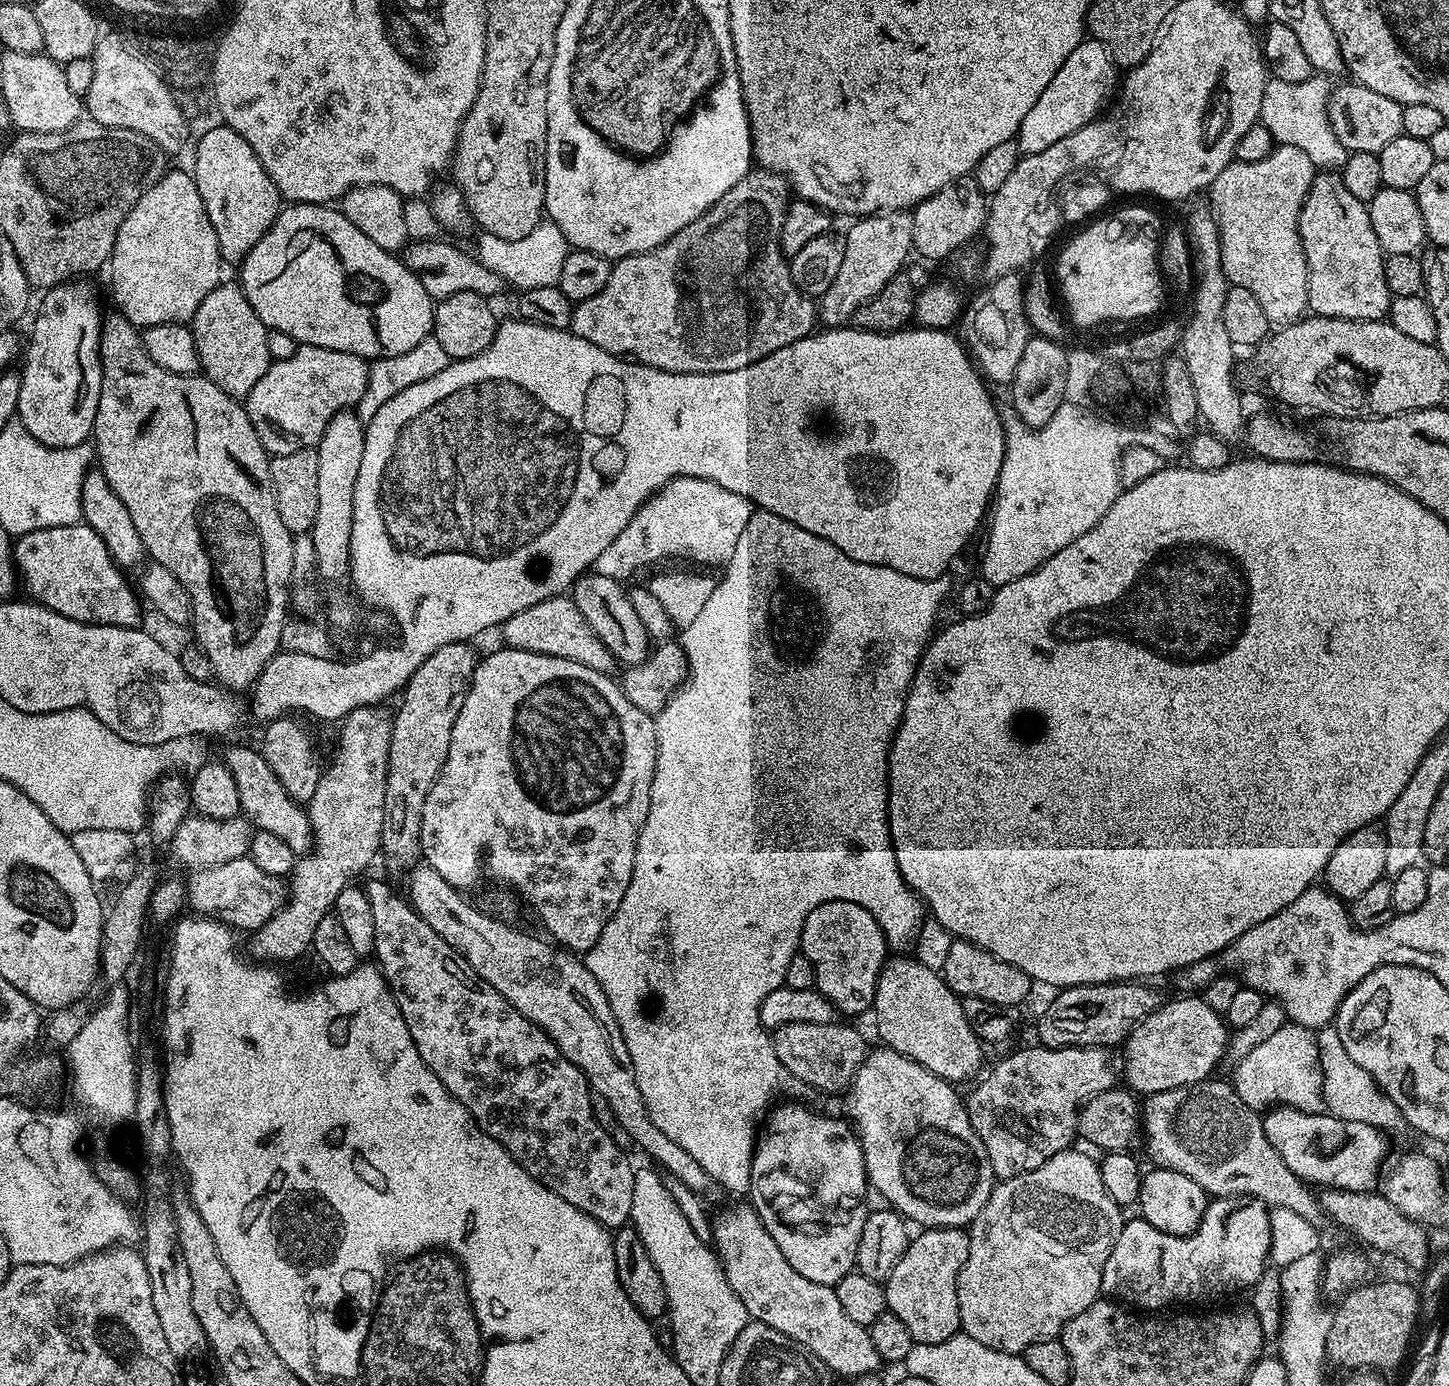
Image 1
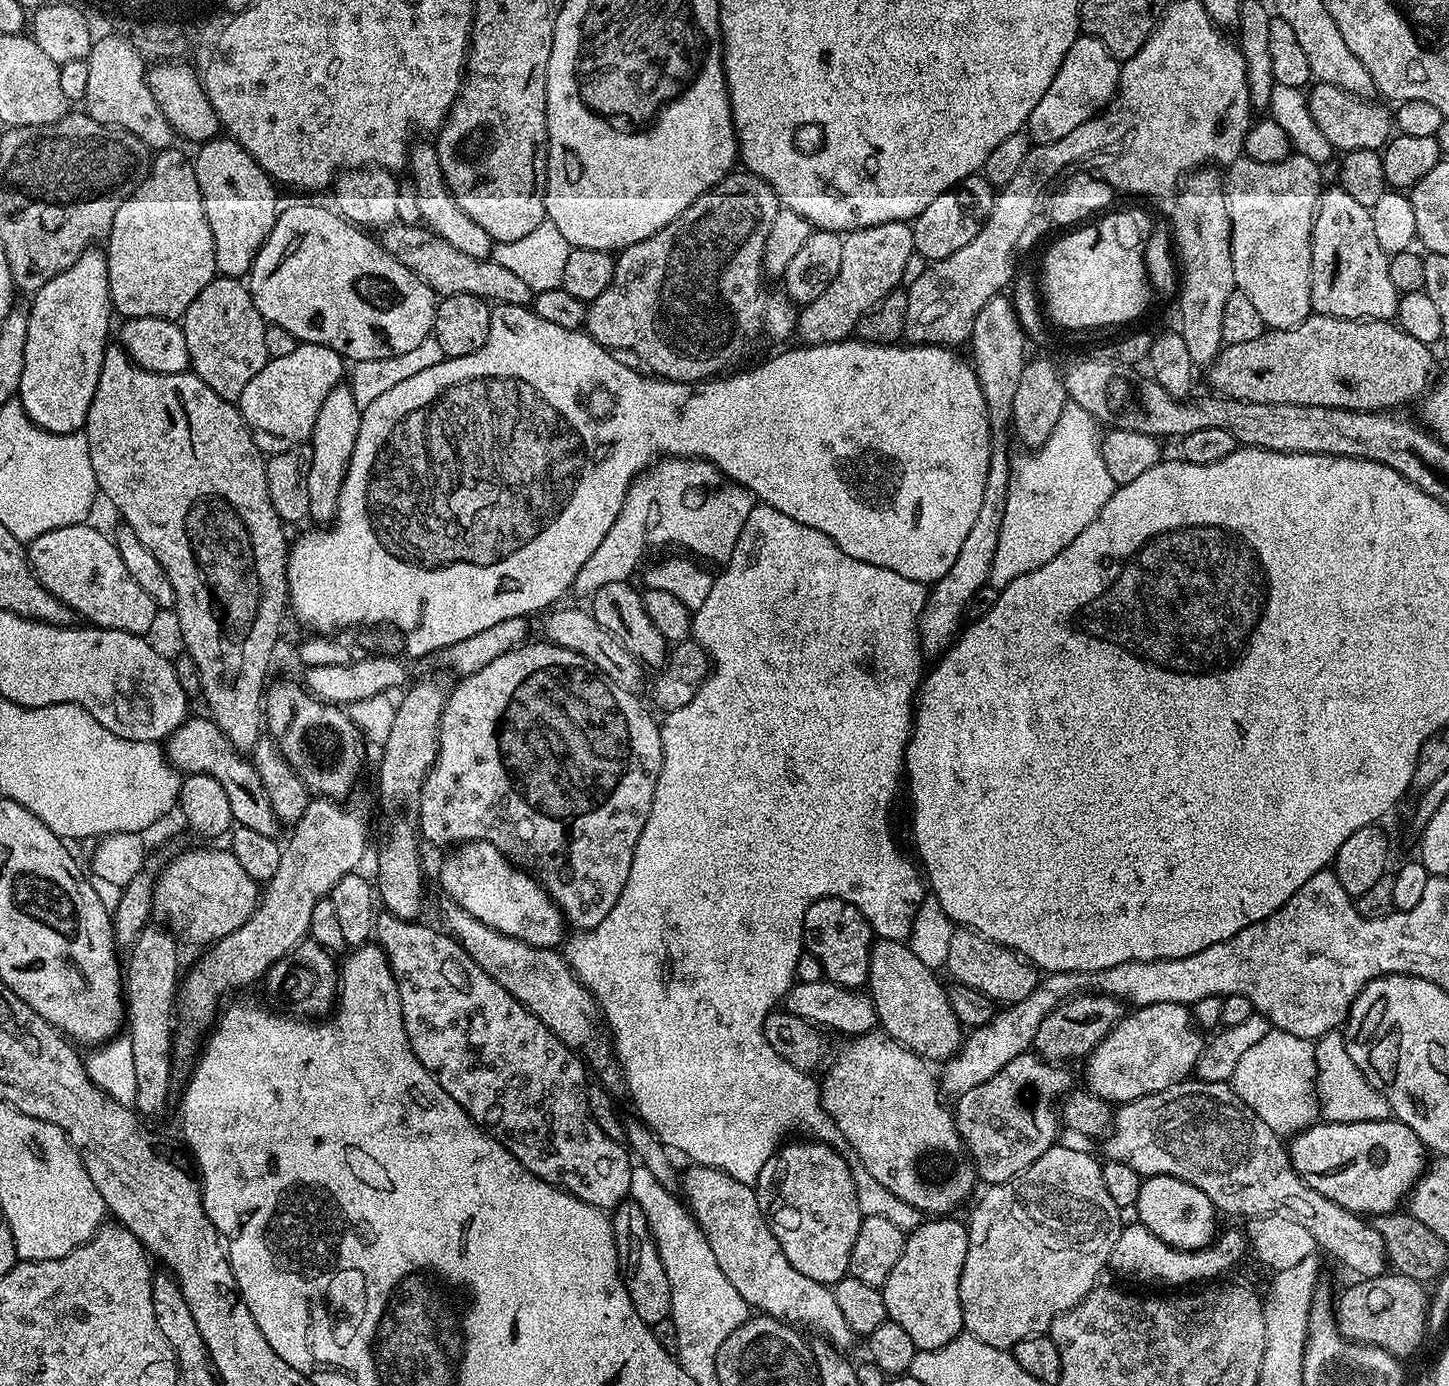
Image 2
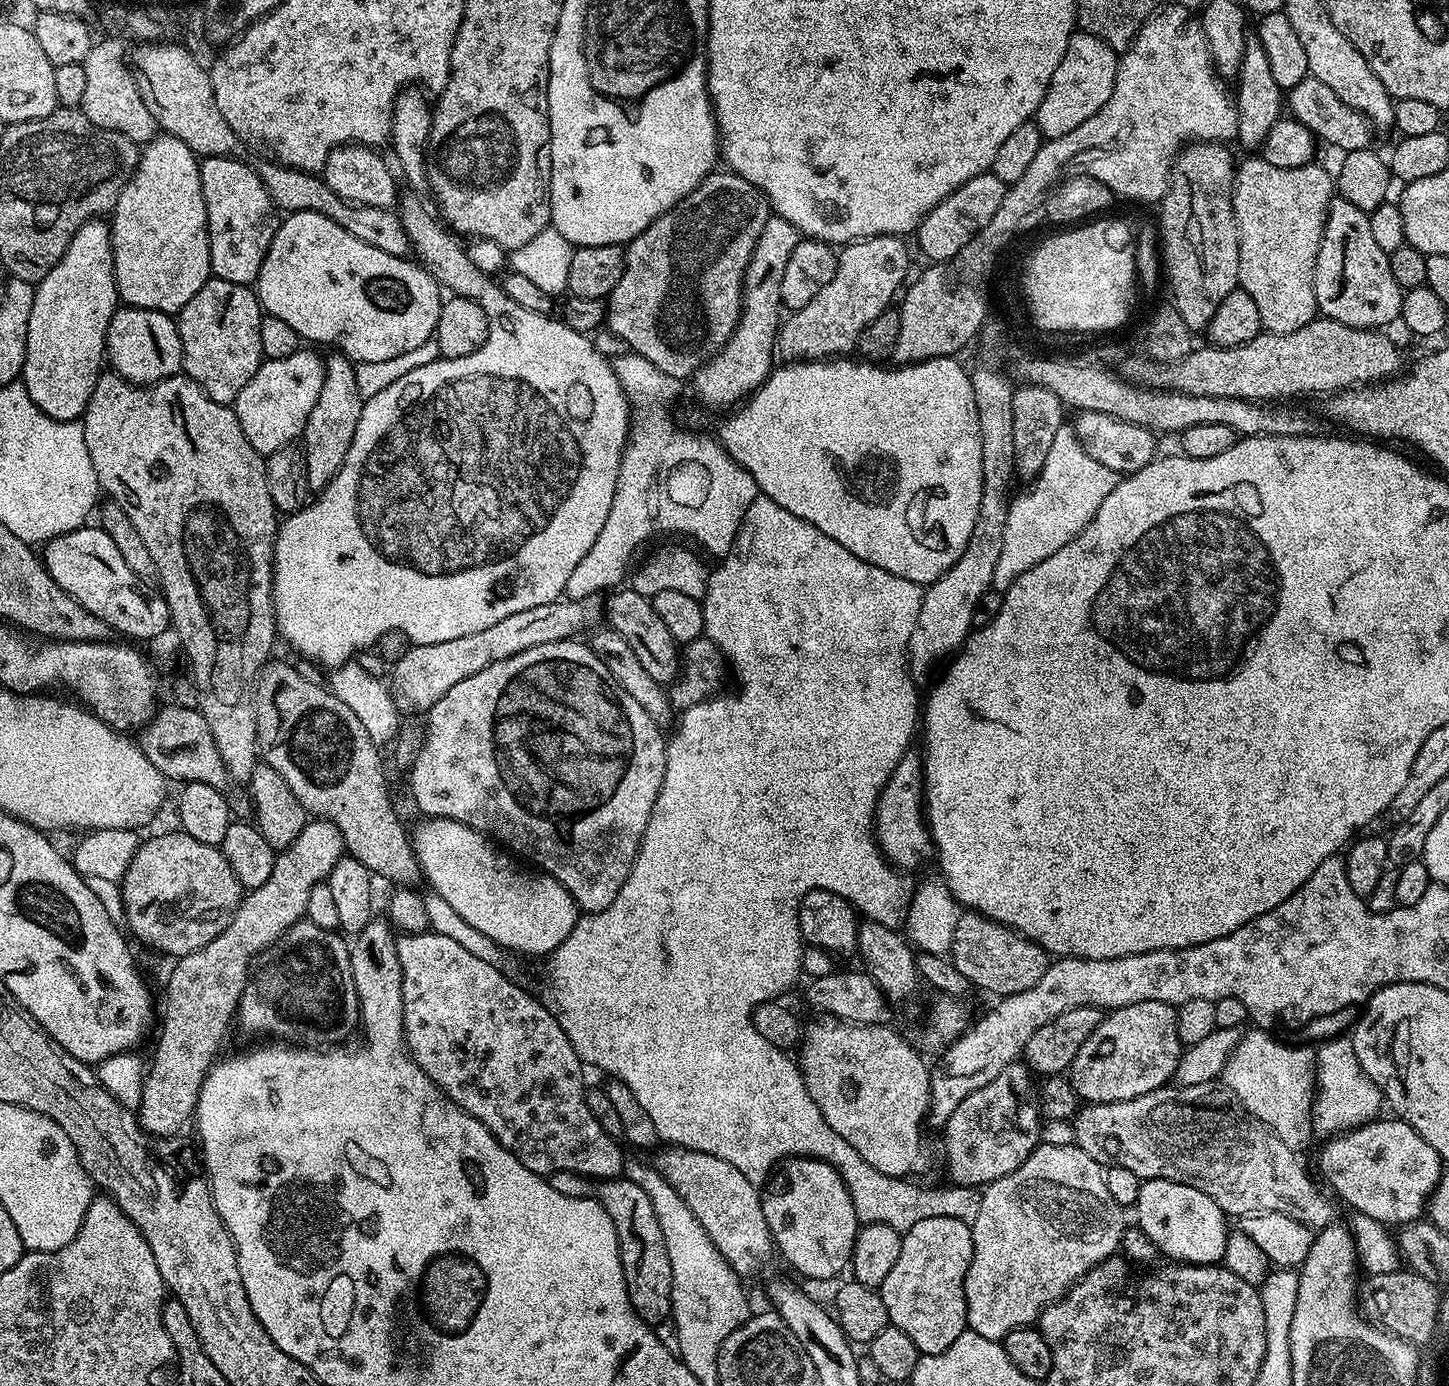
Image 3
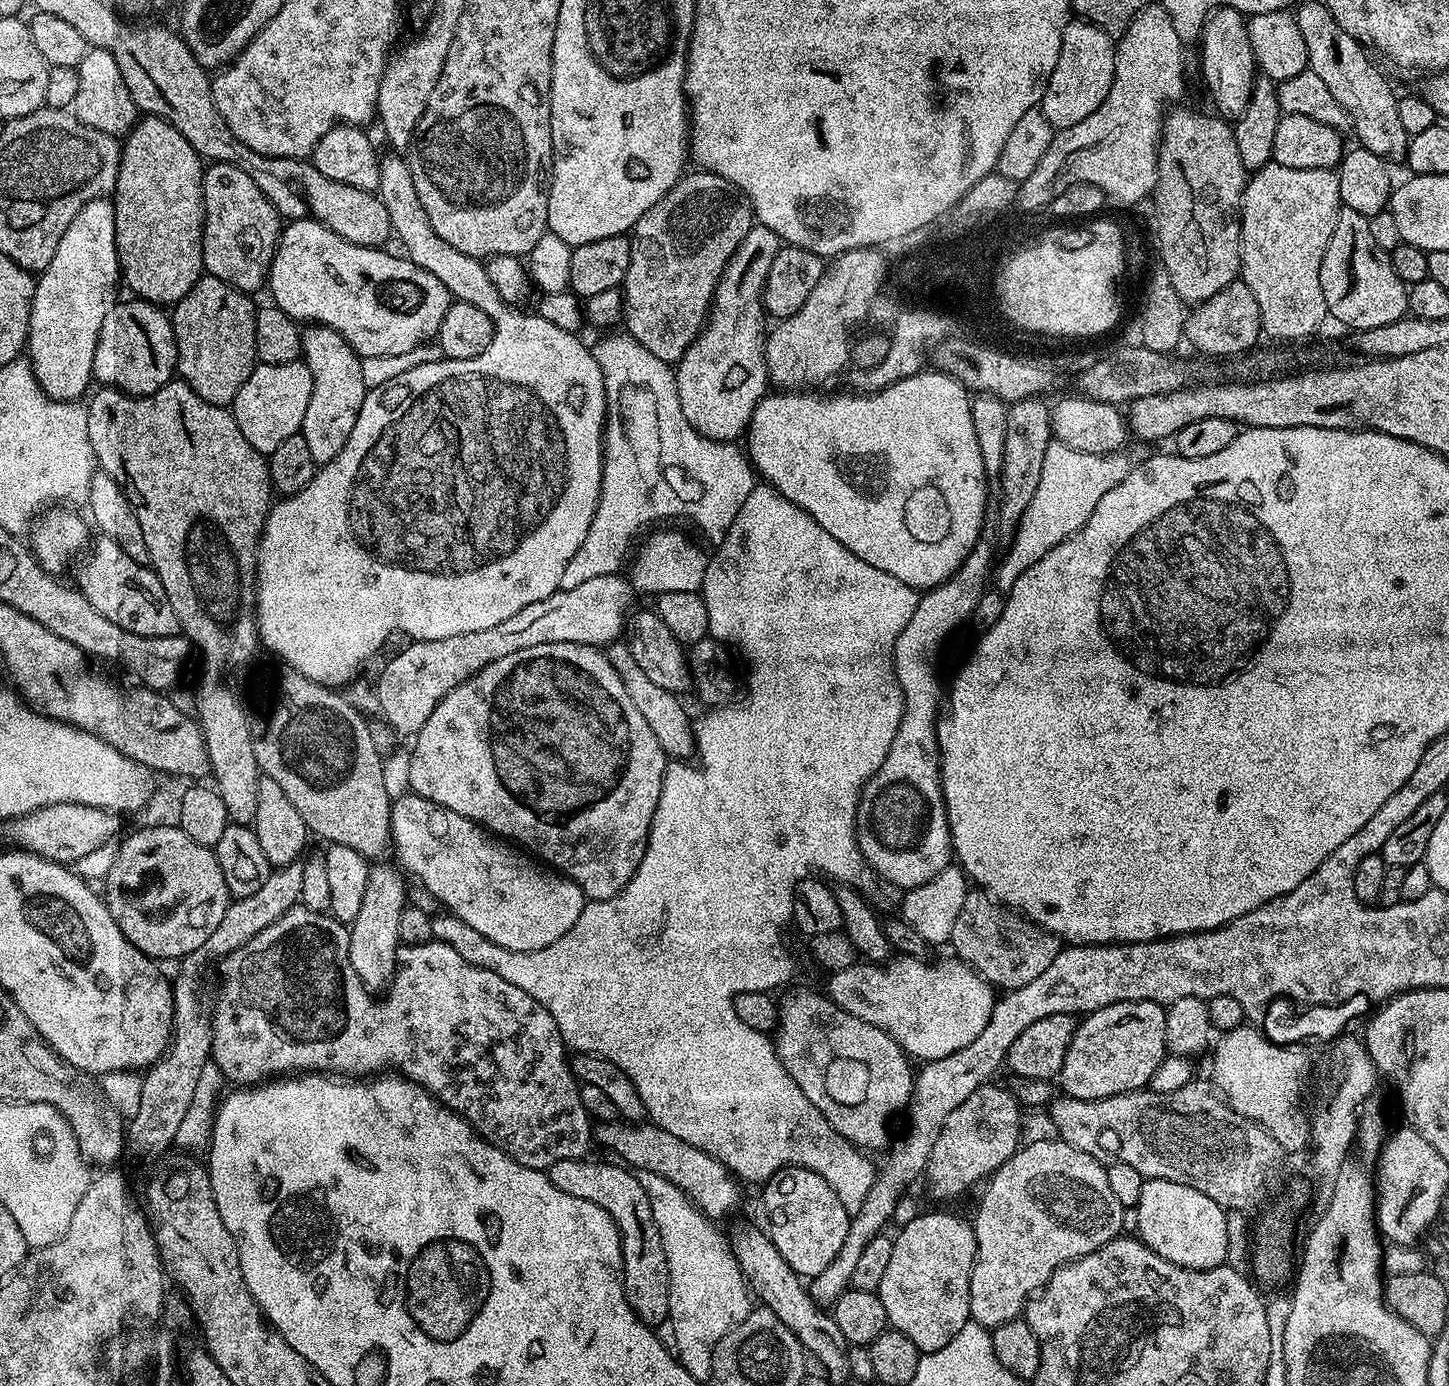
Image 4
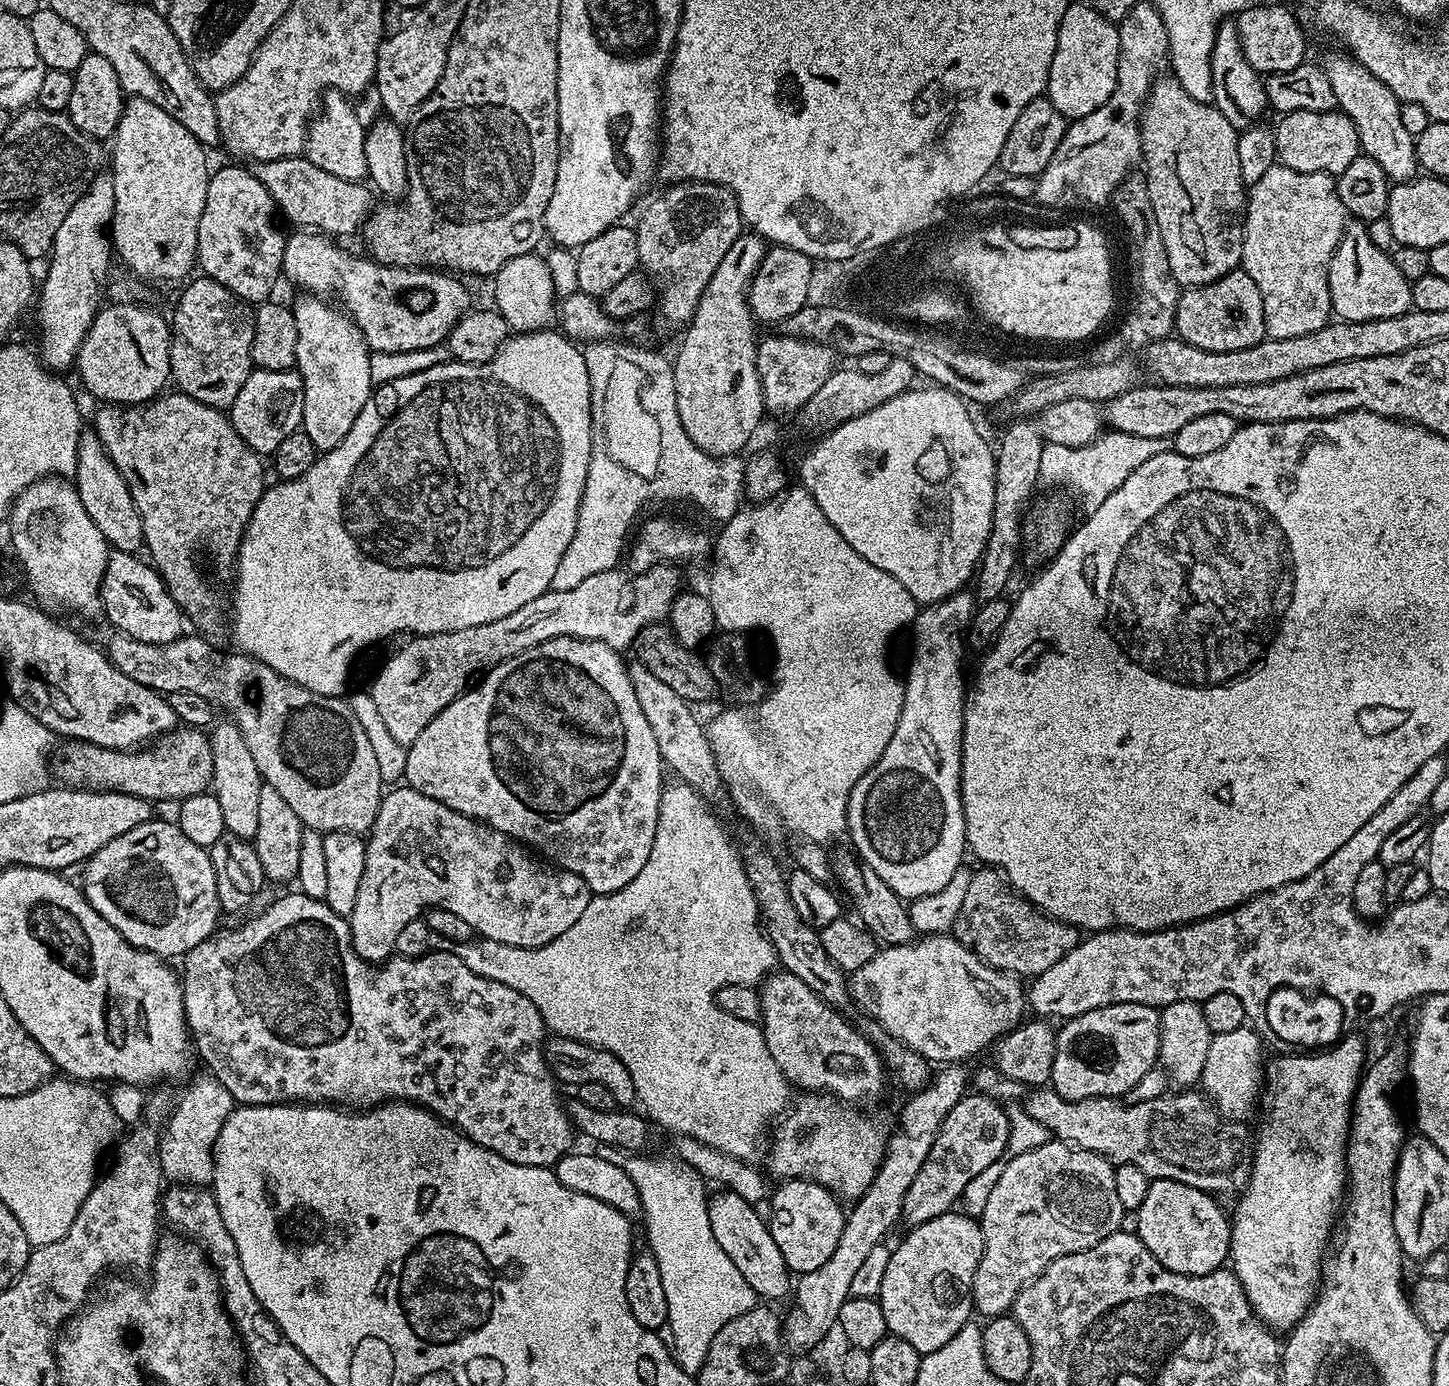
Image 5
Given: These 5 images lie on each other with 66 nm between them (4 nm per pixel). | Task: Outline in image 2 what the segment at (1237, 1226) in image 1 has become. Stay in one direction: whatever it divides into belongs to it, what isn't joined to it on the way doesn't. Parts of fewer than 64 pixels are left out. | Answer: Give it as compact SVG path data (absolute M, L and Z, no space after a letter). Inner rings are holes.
M1139 1222L1121 1227L1118 1242L1114 1242L1114 1250L1110 1254L1108 1264L1120 1276L1137 1276L1142 1282L1160 1282L1170 1286L1190 1286L1192 1282L1210 1282L1212 1278L1228 1271L1236 1265L1246 1248L1245 1235L1240 1231L1228 1230L1217 1237L1217 1240L1198 1251L1178 1251L1162 1242L1146 1226Z

